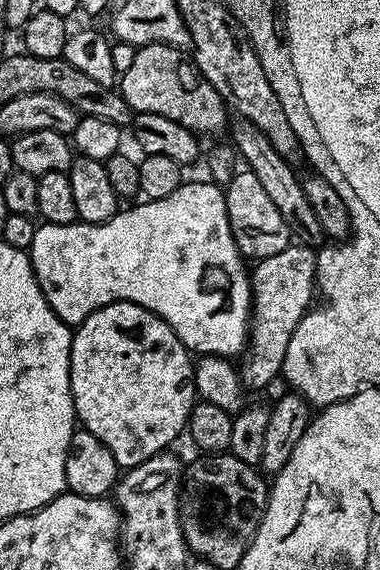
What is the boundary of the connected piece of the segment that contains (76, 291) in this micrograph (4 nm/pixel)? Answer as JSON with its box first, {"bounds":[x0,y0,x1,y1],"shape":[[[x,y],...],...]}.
{"bounds":[30,180,252,359],"shape":[[[185,180],[177,189],[170,191],[162,199],[145,200],[144,205],[136,205],[133,209],[118,211],[110,221],[100,225],[77,223],[75,225],[49,225],[41,224],[34,235],[34,243],[30,250],[32,269],[36,273],[38,283],[42,287],[42,295],[46,295],[48,305],[56,314],[73,327],[81,325],[88,316],[102,307],[115,301],[129,301],[135,305],[146,307],[151,313],[157,313],[168,326],[178,335],[180,342],[193,354],[207,355],[209,357],[227,357],[229,359],[243,354],[250,332],[250,318],[252,315],[252,283],[250,269],[242,256],[240,249],[234,243],[234,235],[230,231],[230,219],[226,211],[225,190],[211,180],[188,181]]]}

